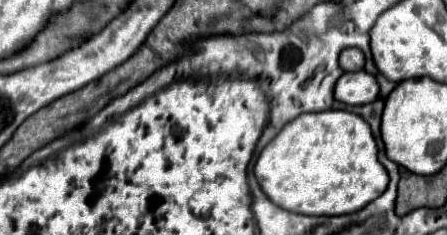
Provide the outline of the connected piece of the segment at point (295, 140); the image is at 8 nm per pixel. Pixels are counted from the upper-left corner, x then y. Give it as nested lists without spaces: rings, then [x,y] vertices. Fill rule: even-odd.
[[[346,110],[308,112],[296,116],[260,152],[254,166],[266,196],[296,214],[340,216],[362,210],[388,186],[388,172],[378,162],[378,150],[368,122]]]

